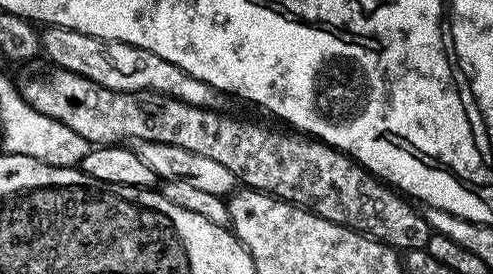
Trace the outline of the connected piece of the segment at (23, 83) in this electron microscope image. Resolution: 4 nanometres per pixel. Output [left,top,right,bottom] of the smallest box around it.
[16,65,432,252]

